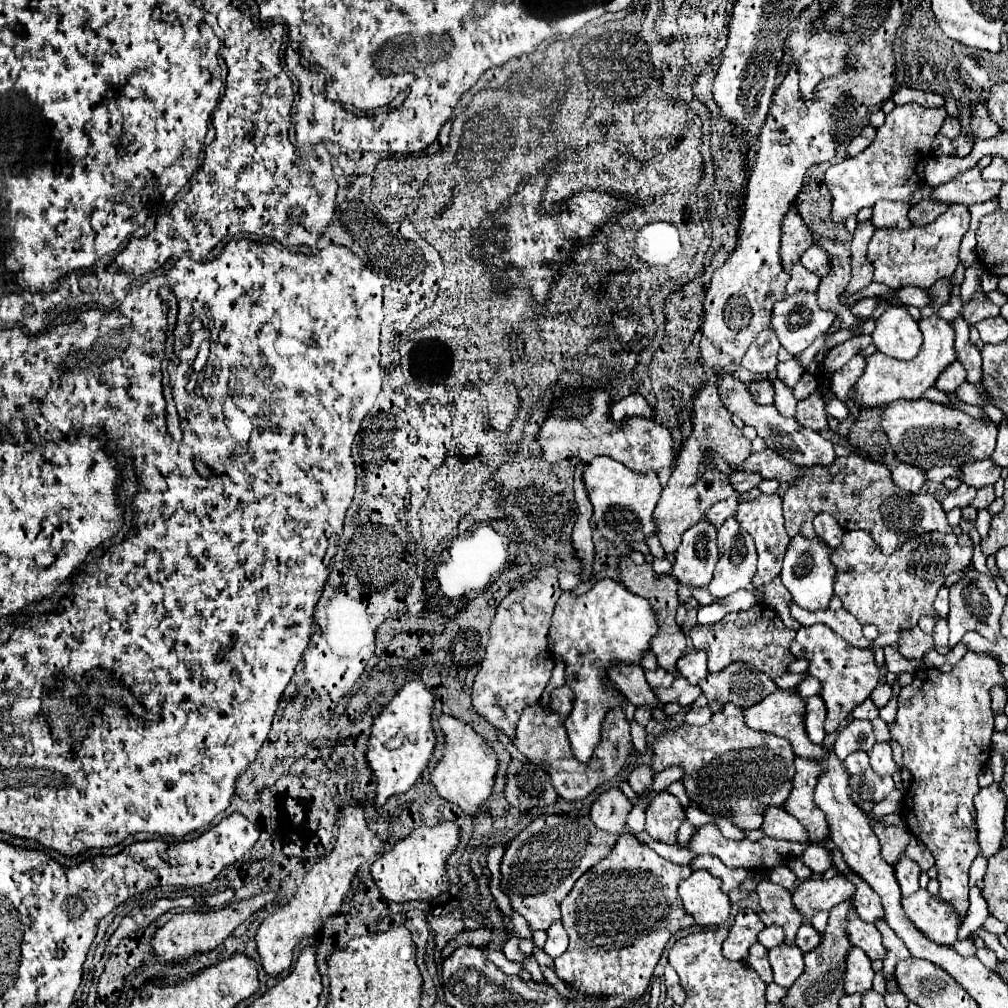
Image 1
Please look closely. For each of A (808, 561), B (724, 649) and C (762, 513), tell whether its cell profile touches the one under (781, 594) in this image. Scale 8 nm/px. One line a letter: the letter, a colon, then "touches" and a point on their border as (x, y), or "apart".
A: touches (786, 588)
B: touches (779, 616)
C: touches (770, 581)

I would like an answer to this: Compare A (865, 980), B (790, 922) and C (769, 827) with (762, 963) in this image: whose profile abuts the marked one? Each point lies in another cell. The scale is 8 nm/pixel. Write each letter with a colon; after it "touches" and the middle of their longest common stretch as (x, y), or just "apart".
A: apart
B: apart
C: apart

